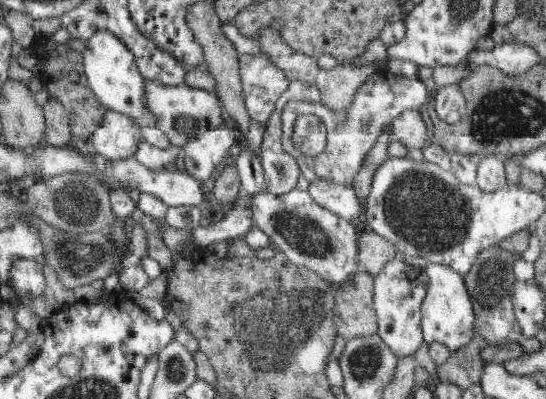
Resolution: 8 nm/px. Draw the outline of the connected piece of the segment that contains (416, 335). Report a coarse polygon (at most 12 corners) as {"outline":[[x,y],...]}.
{"outline":[[394,258],[373,280],[377,335],[400,358],[422,346],[426,270]]}

